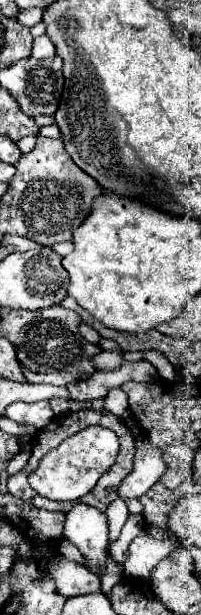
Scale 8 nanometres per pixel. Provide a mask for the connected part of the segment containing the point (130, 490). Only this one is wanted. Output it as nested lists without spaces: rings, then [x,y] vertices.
[[[141,439],[137,443],[135,467],[129,473],[129,477],[125,477],[125,481],[121,481],[121,485],[117,489],[119,499],[123,499],[123,501],[139,499],[159,481],[159,477],[163,473],[165,473],[165,461],[161,457],[161,449],[155,449],[147,439]]]

